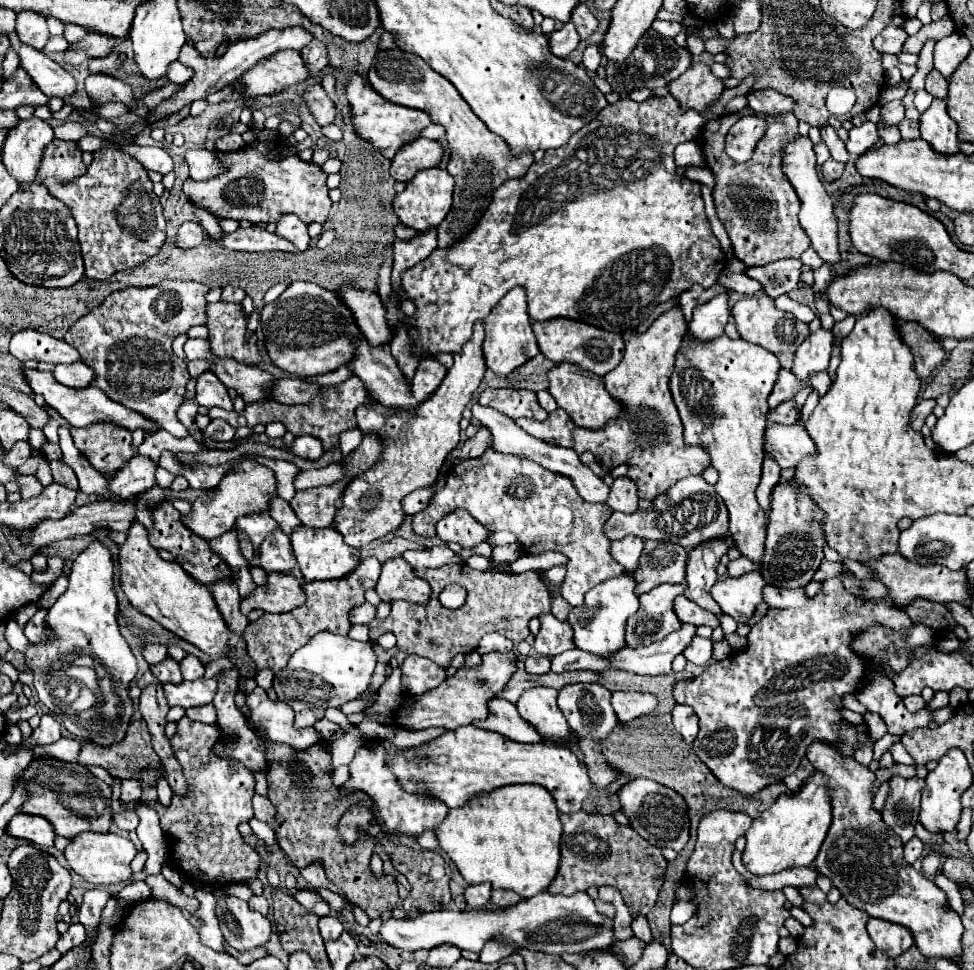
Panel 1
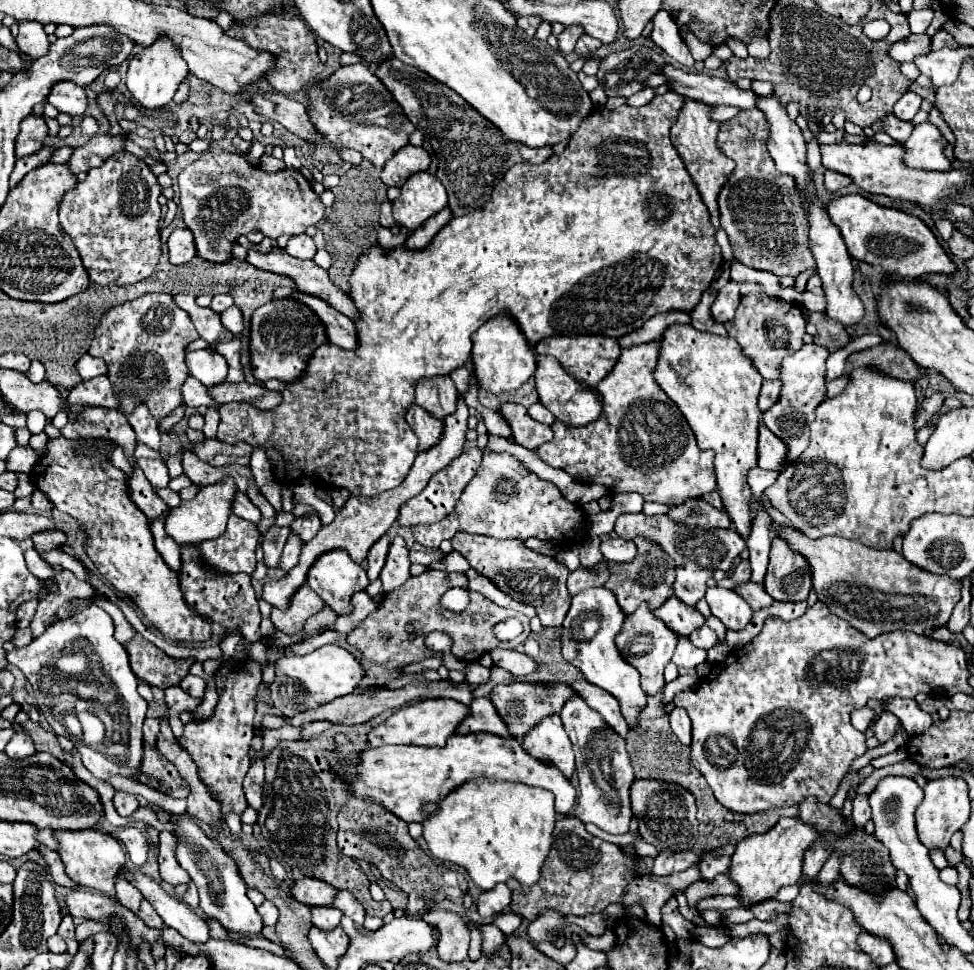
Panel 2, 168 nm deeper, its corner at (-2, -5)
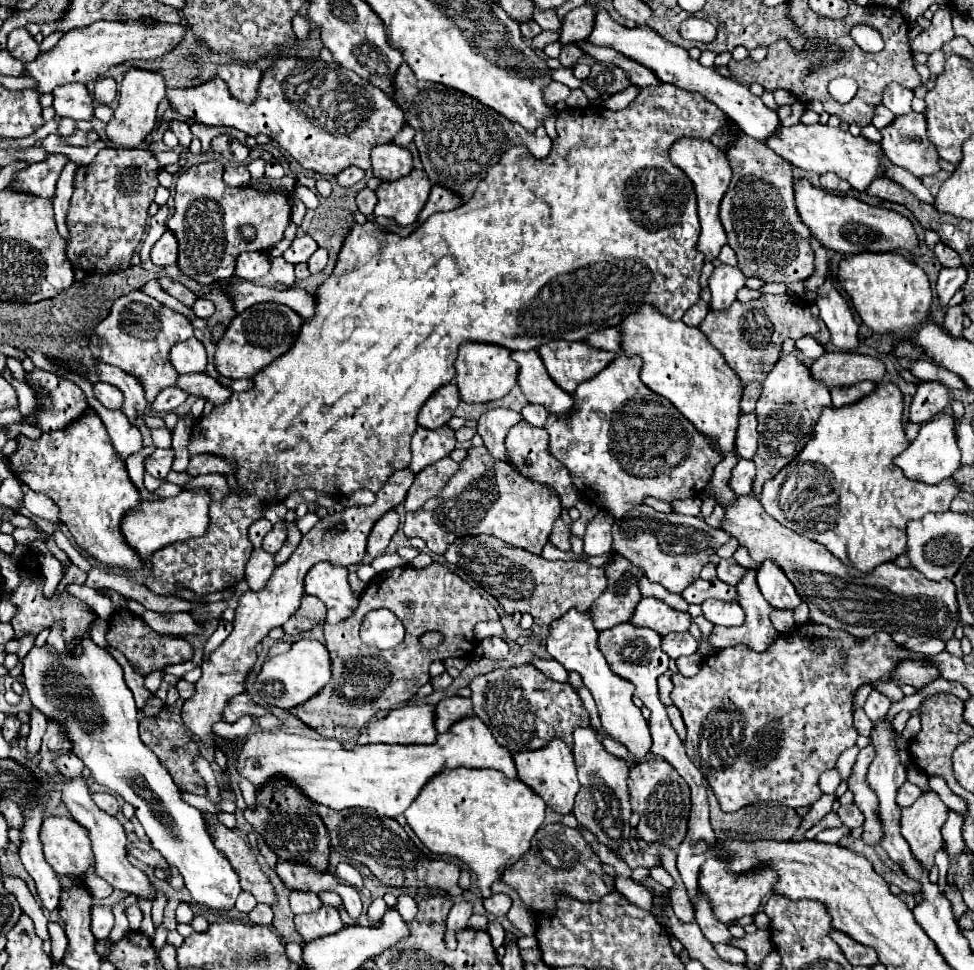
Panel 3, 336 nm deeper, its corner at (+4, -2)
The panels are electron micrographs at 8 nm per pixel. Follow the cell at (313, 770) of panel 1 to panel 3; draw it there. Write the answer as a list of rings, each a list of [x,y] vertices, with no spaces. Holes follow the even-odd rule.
[[[267,783],[263,791],[257,791],[257,809],[245,809],[245,819],[281,861],[307,863],[319,871],[325,871],[329,859],[329,835],[323,821],[311,813],[311,807],[313,803],[303,799],[295,787],[287,787],[287,783]]]

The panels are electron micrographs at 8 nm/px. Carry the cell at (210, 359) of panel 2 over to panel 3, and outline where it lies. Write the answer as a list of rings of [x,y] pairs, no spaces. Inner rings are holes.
[[[191,337],[191,339],[175,343],[171,347],[169,361],[179,375],[201,373],[207,365],[207,353],[205,353],[205,347],[201,345],[201,341],[197,337]]]

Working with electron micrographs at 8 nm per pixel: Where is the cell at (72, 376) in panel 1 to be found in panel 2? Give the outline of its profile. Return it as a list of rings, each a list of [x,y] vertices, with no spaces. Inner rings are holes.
[[[105,376],[81,380],[69,390],[69,404],[73,408],[87,408],[87,406],[103,406],[103,408],[117,408],[117,398],[111,382]]]

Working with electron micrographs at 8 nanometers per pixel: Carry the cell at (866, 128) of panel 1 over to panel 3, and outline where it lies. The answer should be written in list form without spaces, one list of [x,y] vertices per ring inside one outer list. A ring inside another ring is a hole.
[[[911,111],[909,115],[895,117],[891,125],[881,129],[881,135],[881,147],[893,165],[911,171],[915,177],[927,177],[939,171],[939,155],[927,139],[923,113]]]

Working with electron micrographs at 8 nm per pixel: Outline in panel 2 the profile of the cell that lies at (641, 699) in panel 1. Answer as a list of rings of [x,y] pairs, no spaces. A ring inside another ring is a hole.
[[[577,680],[573,682],[571,686],[579,696],[585,698],[585,702],[589,706],[593,706],[593,710],[597,710],[601,714],[601,718],[605,718],[605,722],[609,722],[609,726],[625,738],[627,730],[629,730],[629,724],[625,722],[625,716],[621,712],[621,706],[617,702],[617,698],[613,698],[613,694],[593,686],[593,684],[587,684],[585,680]]]

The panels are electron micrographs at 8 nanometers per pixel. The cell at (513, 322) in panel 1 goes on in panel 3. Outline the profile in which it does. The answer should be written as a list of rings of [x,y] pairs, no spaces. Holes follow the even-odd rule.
[[[463,343],[455,359],[455,371],[459,397],[465,403],[487,403],[501,399],[511,391],[511,387],[517,385],[515,381],[517,367],[515,361],[511,359],[511,351],[507,351],[505,347],[493,347],[485,343]]]

